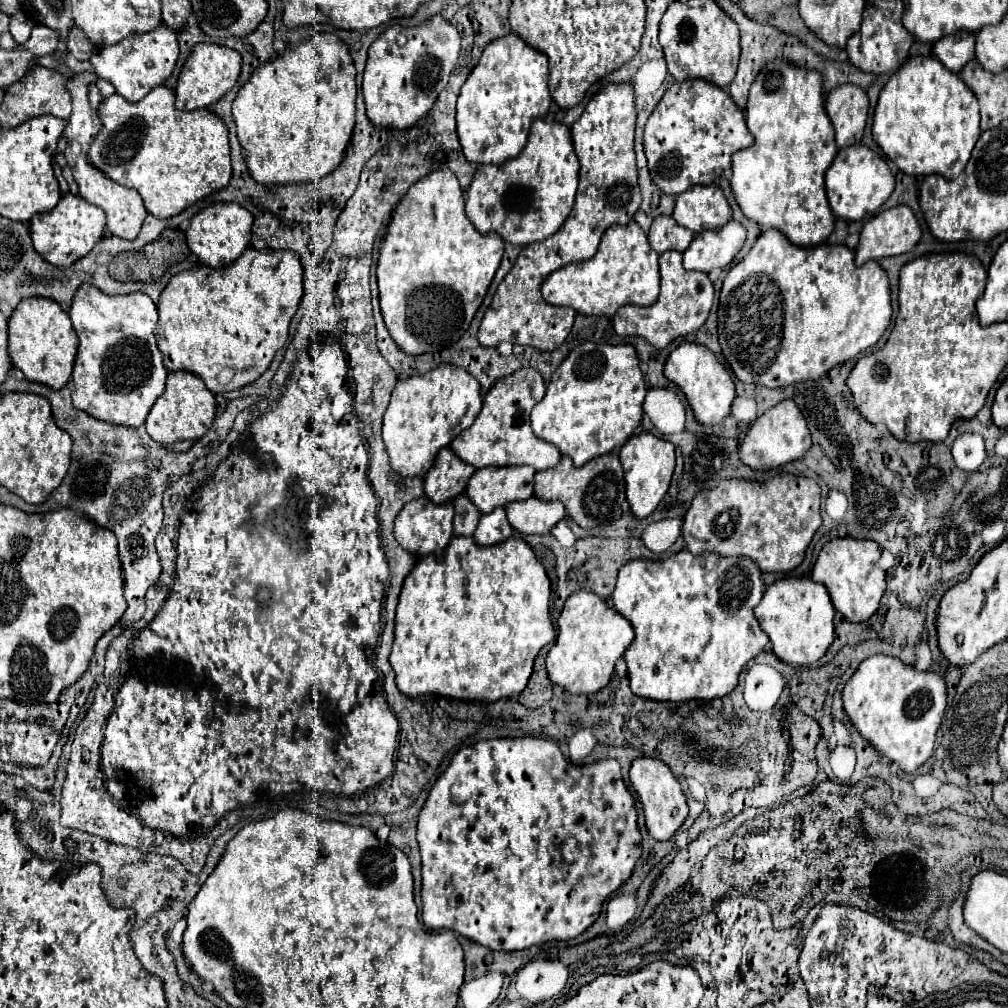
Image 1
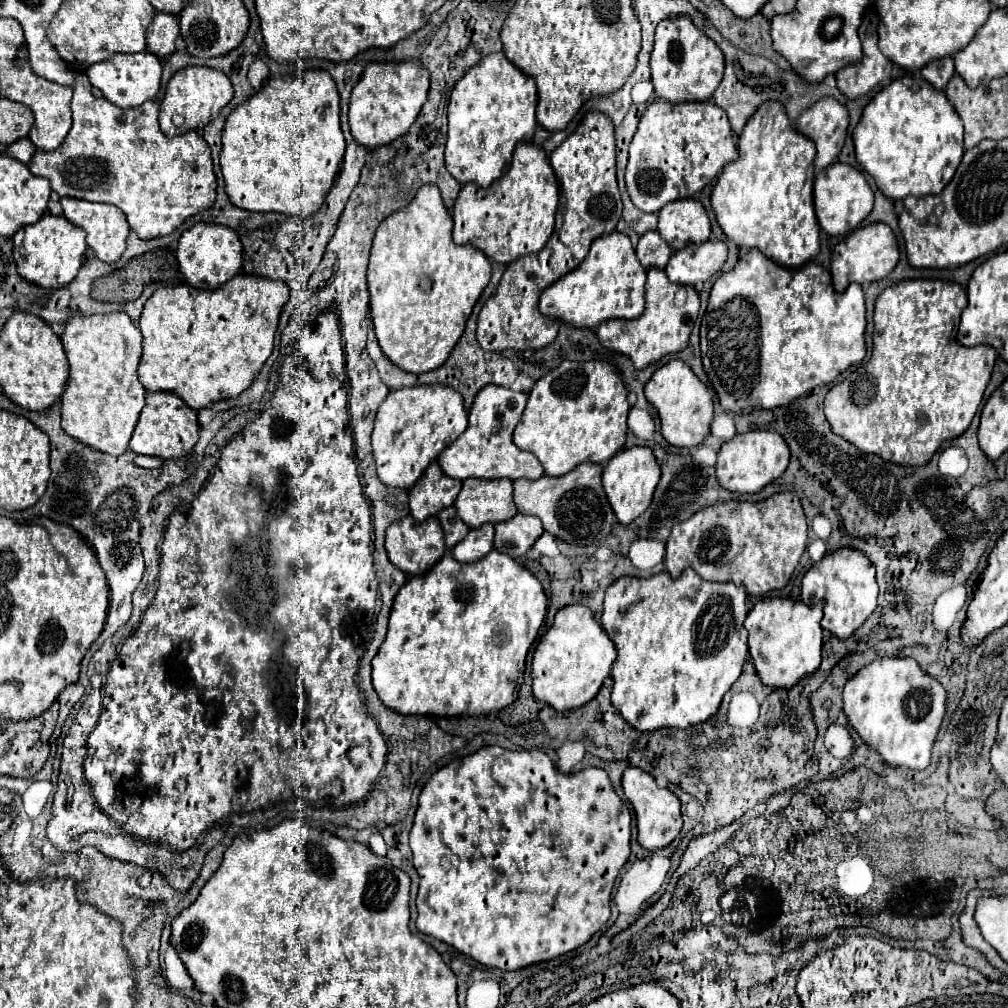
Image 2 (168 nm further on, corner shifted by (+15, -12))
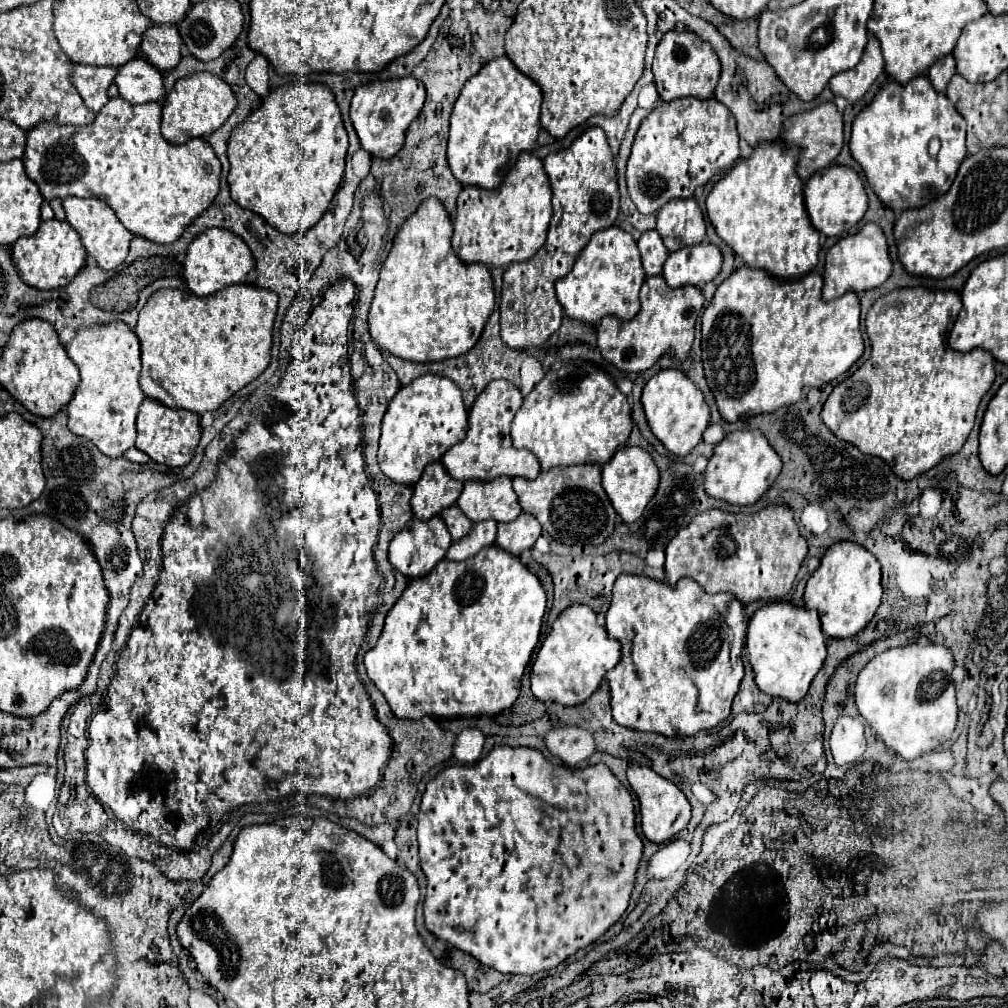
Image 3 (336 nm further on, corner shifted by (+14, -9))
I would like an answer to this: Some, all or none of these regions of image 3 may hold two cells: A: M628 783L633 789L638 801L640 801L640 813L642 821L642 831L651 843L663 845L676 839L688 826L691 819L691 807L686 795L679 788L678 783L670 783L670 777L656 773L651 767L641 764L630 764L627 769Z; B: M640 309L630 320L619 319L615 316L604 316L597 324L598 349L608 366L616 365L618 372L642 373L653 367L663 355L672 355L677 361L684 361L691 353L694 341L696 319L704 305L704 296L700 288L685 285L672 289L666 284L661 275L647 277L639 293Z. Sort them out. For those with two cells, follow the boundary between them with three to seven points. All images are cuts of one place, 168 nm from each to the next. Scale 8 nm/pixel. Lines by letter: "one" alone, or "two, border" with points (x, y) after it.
A: one
B: one

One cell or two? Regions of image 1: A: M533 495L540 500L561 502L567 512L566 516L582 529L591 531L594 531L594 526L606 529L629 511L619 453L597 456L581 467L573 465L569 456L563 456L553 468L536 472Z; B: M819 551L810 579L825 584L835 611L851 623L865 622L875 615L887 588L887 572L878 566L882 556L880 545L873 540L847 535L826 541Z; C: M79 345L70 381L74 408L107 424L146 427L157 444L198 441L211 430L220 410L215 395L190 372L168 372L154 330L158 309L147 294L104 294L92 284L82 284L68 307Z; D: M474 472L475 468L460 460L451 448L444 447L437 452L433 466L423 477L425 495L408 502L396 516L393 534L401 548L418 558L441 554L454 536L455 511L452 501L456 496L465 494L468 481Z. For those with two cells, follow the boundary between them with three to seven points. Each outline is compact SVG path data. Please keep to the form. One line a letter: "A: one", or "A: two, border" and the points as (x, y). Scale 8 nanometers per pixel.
A: one
B: one
C: two, border (168, 372), (163, 391), (151, 406), (143, 425)
D: two, border (425, 494), (434, 503), (451, 501)

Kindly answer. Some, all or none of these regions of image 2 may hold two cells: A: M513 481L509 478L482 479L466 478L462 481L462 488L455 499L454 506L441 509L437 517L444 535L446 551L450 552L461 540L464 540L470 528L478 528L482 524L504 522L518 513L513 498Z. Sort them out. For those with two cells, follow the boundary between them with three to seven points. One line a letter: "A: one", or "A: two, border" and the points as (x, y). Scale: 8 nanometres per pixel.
A: two, border (453, 507), (456, 509), (456, 514), (469, 528)

